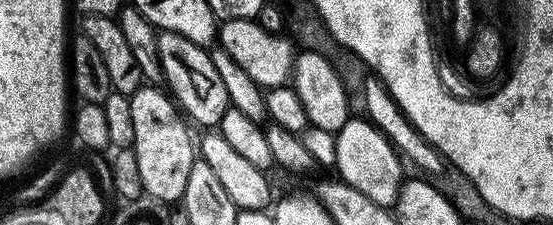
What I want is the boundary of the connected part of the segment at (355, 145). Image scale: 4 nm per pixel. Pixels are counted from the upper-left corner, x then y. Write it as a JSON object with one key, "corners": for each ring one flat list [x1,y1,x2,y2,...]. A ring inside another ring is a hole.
{"corners":[[352,118,347,125,337,133,337,169,338,179,343,183,361,190,365,198,377,202,381,207,390,209,399,202,399,192,405,183,403,168,399,165,401,156,390,140,371,123,370,119]]}

